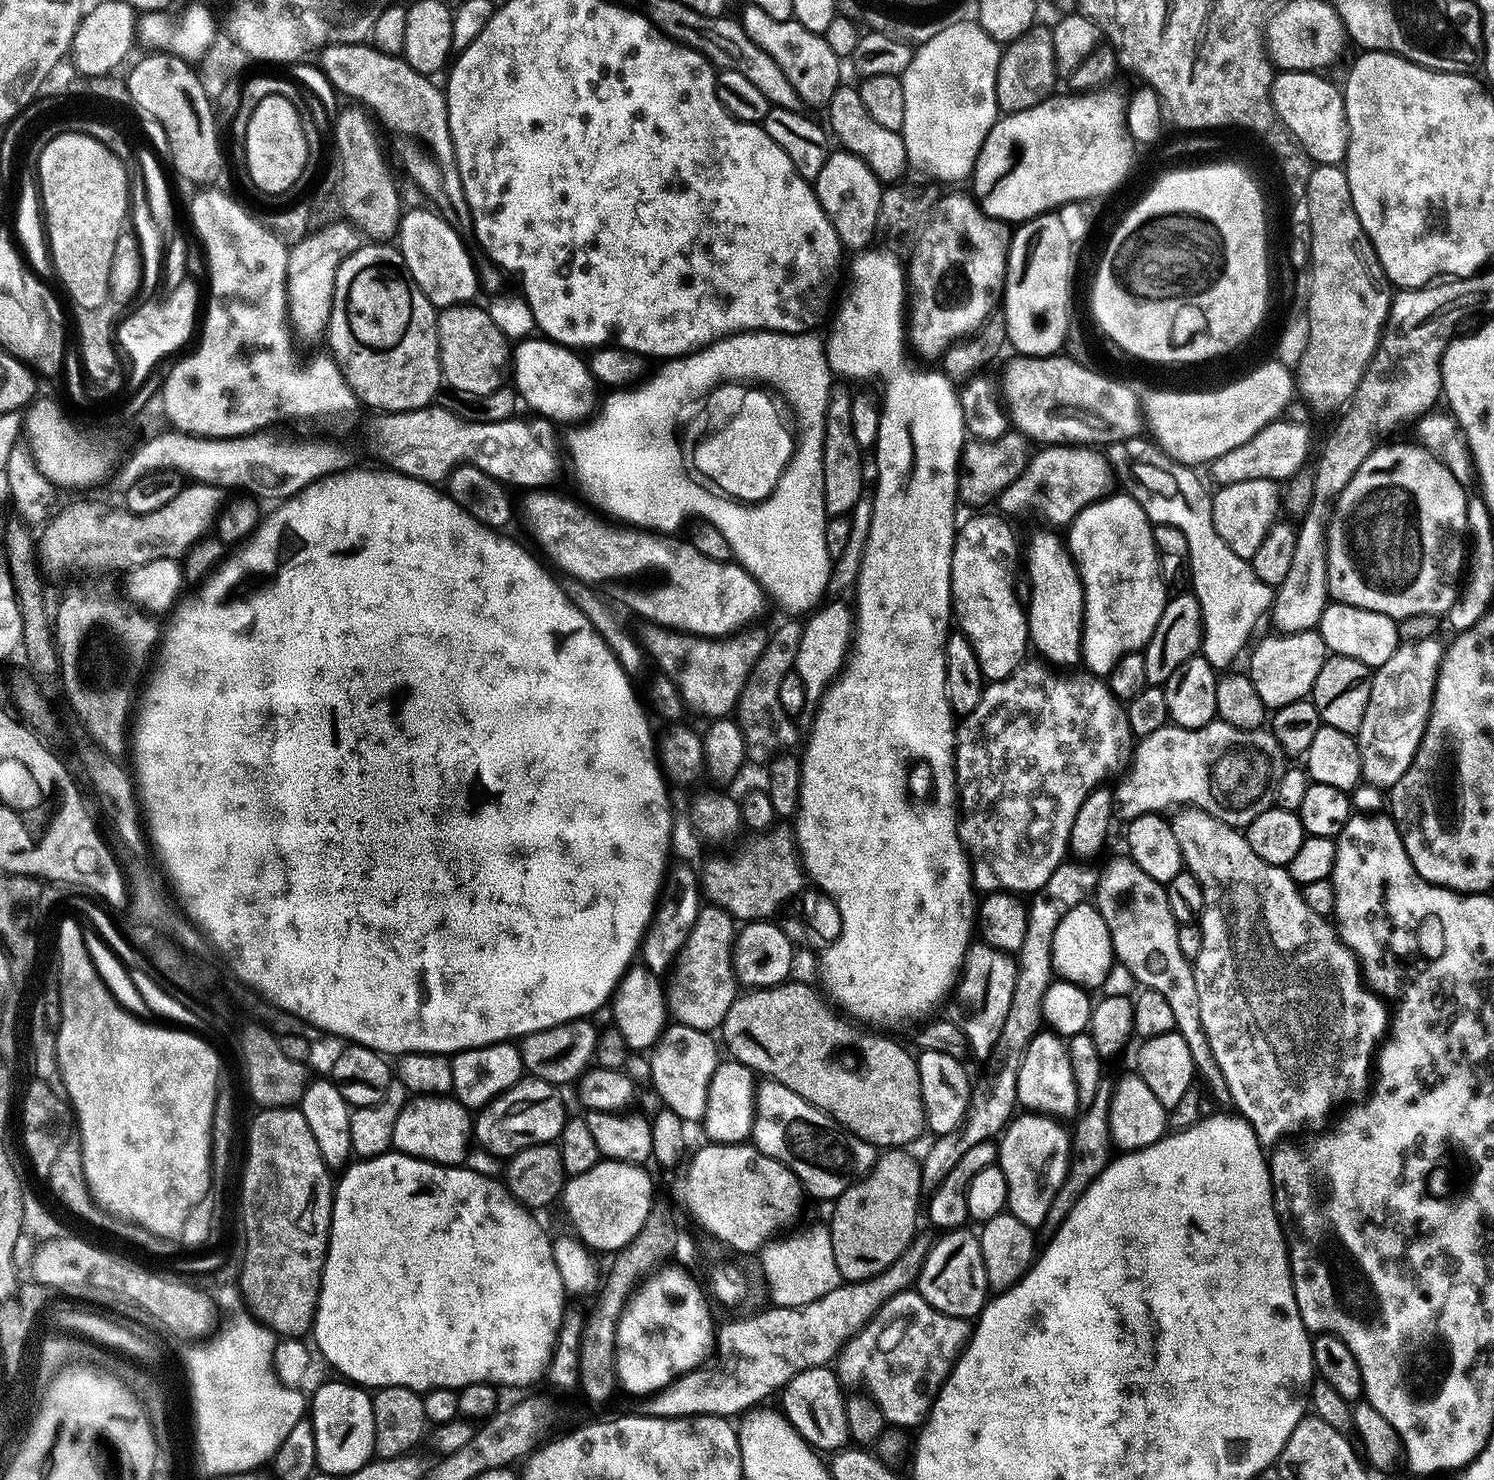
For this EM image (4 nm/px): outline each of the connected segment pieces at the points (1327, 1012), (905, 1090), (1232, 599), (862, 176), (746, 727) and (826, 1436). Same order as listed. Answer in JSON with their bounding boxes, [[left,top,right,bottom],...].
[[1170,816,1388,1146],[722,983,926,1150],[1134,464,1274,670],[814,150,882,249],[734,623,801,766],[782,1366,850,1454]]

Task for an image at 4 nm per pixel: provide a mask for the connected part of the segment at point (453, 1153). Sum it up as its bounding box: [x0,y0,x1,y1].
[392,1095,473,1166]

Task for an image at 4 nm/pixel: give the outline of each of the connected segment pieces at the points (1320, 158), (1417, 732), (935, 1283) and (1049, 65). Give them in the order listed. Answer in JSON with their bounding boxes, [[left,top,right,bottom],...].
[[1272,71,1348,164],[1354,638,1445,790],[915,1227,990,1317],[996,26,1058,113]]

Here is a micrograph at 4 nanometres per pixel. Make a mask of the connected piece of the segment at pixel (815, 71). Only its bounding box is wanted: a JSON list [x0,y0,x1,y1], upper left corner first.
[742,6,841,109]

